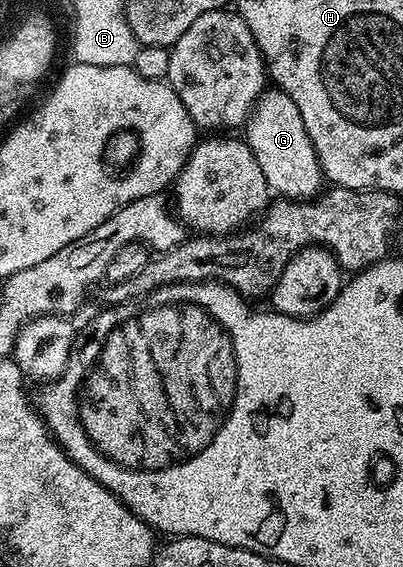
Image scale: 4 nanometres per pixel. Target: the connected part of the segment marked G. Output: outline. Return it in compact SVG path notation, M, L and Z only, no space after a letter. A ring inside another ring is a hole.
M265 89L248 115L247 130L248 147L253 150L254 160L258 160L258 168L262 168L262 176L266 176L273 195L284 200L311 200L321 193L326 179L320 170L316 149L306 132L302 112L298 112L298 104L290 100L285 90Z

